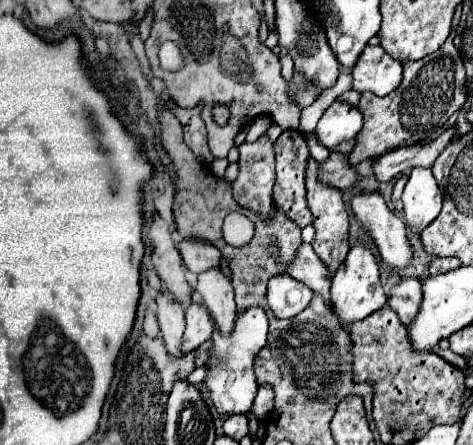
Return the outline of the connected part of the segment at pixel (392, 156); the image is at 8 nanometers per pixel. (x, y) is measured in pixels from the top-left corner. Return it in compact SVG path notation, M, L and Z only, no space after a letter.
M457 127L445 129L437 139L431 143L417 143L409 147L399 147L395 151L389 151L375 159L373 171L379 181L389 181L401 173L405 173L411 167L433 167L435 159L443 153L443 149L457 137Z

